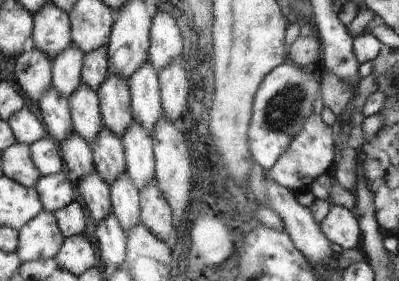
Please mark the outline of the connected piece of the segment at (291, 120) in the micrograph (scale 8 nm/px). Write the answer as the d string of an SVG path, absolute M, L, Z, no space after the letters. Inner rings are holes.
M292 61L280 64L266 74L255 94L251 124L248 128L251 155L263 169L267 171L271 169L294 136L302 130L308 116L312 115L318 92L320 92L320 78L312 72L302 70Z

